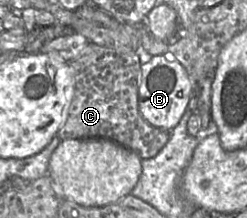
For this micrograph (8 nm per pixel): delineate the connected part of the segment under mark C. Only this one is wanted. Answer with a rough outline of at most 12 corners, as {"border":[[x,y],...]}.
{"border":[[93,42],[73,60],[57,136],[156,156],[170,131],[138,107],[141,62]]}

